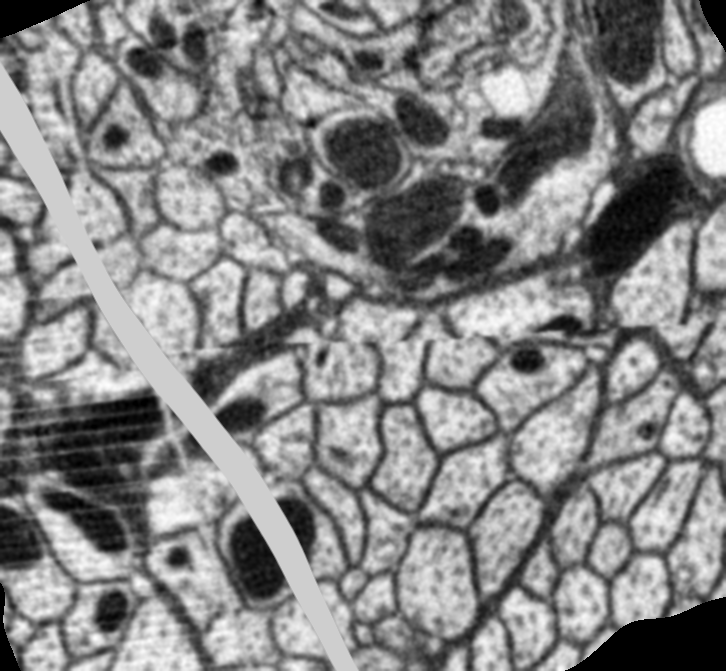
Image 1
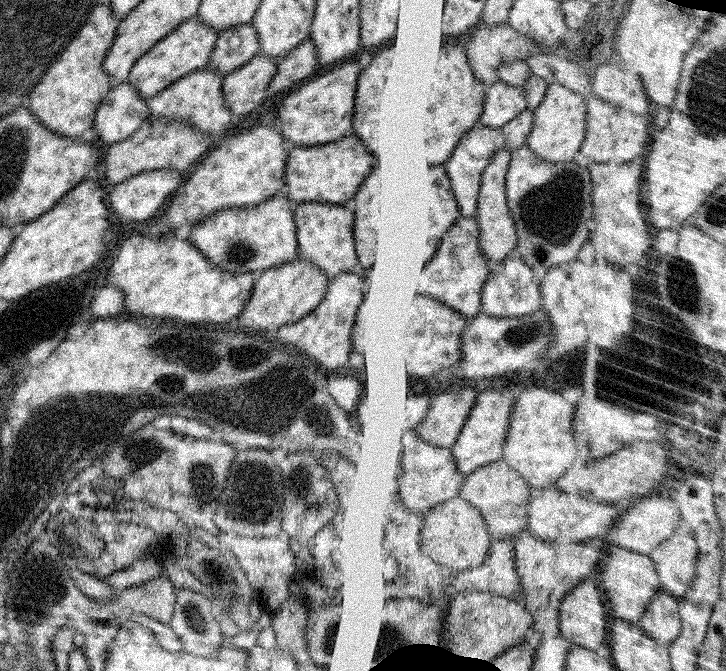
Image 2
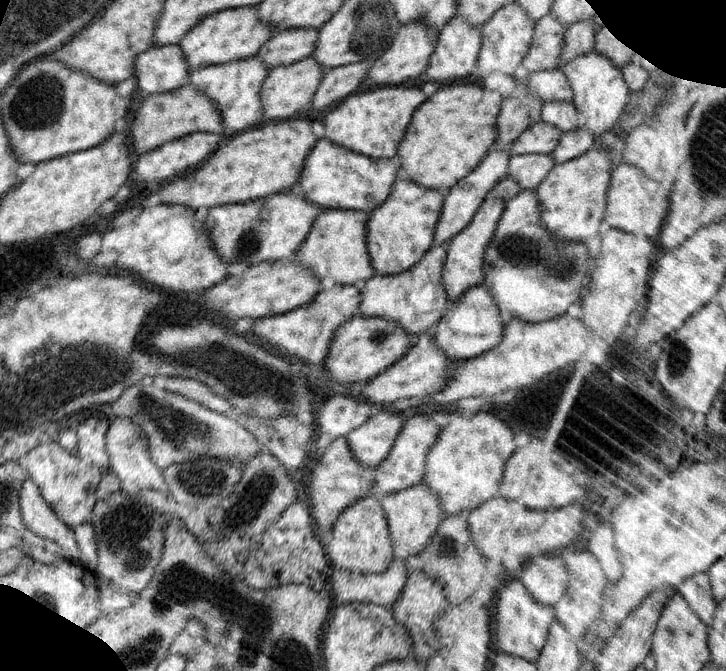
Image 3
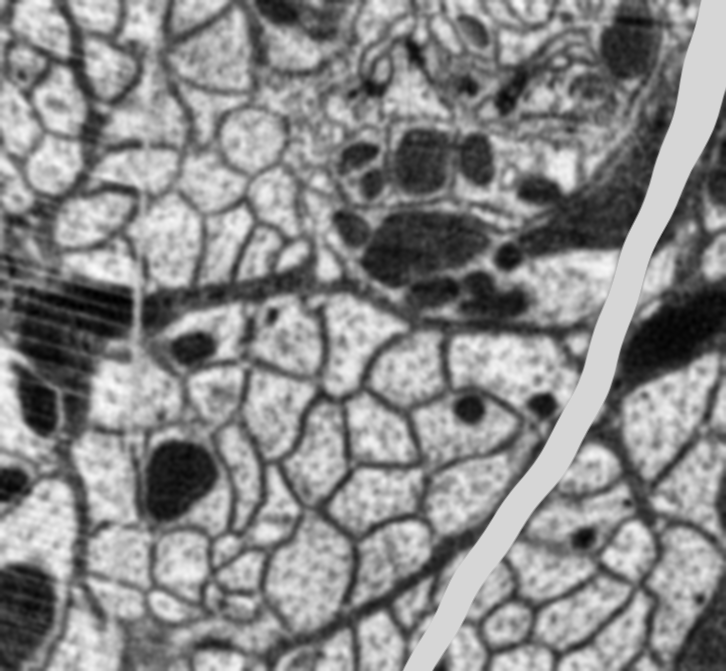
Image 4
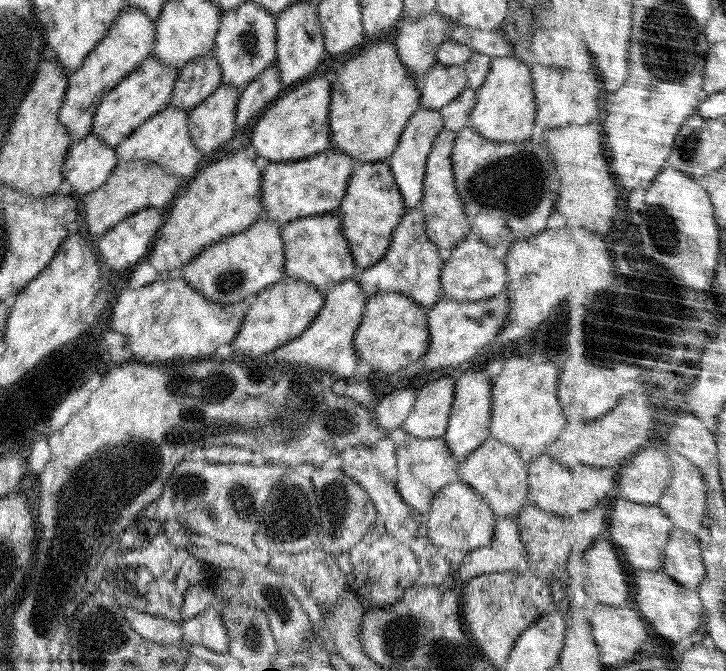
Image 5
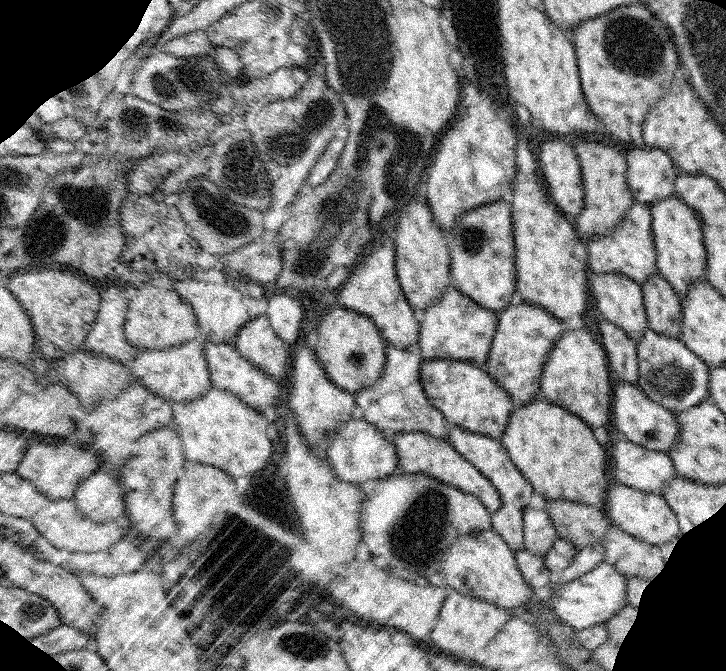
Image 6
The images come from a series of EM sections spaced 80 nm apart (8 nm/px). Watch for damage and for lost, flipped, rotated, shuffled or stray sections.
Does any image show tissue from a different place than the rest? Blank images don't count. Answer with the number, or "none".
none

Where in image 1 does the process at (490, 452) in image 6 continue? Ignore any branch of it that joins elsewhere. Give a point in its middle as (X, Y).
(388, 530)

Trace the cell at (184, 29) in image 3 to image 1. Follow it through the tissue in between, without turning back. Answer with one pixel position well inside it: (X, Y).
(693, 563)

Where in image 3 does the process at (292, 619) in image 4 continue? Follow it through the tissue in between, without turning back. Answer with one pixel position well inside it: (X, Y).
(448, 136)

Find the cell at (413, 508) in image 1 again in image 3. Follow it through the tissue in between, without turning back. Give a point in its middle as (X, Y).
(400, 233)

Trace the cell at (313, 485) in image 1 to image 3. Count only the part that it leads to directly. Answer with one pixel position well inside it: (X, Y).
(462, 269)

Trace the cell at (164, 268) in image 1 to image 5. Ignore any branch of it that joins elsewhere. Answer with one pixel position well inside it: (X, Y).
(494, 469)

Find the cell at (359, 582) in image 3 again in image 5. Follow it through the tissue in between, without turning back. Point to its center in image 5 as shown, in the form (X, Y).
(507, 554)

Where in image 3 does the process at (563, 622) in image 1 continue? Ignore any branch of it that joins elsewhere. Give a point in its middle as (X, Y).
(364, 28)

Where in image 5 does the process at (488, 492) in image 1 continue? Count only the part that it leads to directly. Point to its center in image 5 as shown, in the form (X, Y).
(312, 186)

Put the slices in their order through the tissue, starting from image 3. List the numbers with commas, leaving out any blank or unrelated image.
3, 6, 5, 2, 4, 1

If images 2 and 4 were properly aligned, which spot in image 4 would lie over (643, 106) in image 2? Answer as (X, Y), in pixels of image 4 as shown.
(96, 582)

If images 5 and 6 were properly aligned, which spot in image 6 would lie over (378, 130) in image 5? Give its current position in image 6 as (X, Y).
(533, 453)

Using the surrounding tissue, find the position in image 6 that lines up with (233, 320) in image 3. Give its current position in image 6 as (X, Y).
(392, 208)

